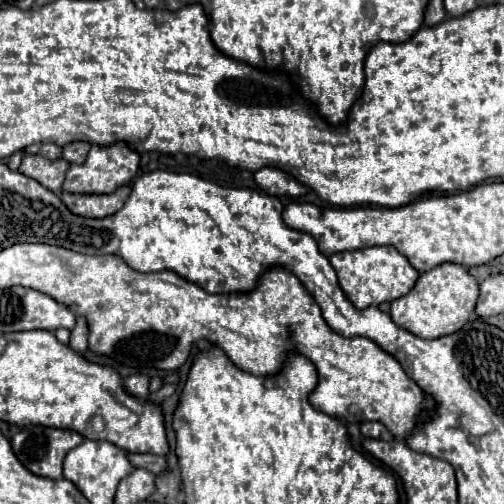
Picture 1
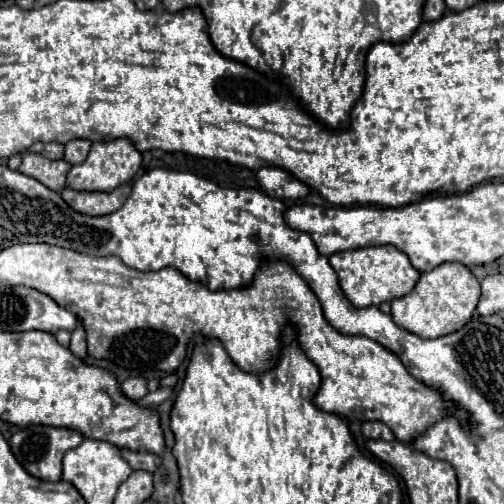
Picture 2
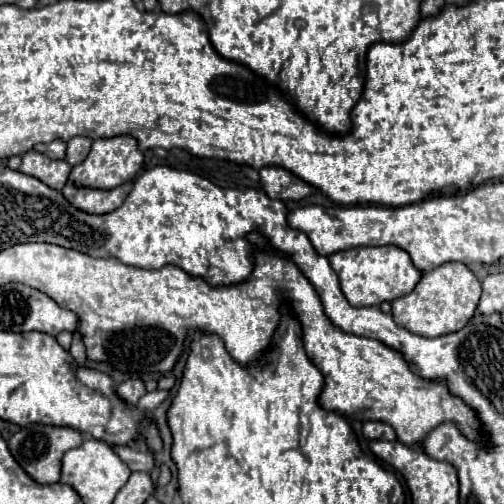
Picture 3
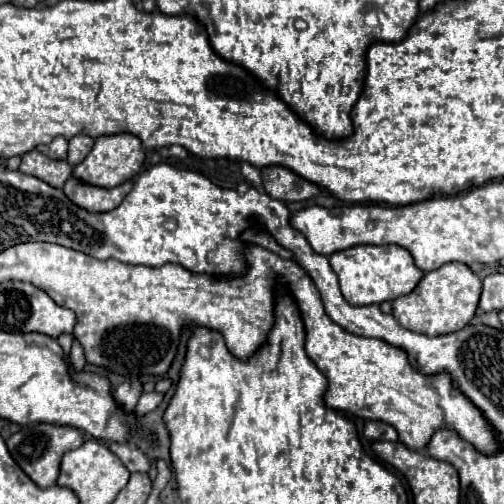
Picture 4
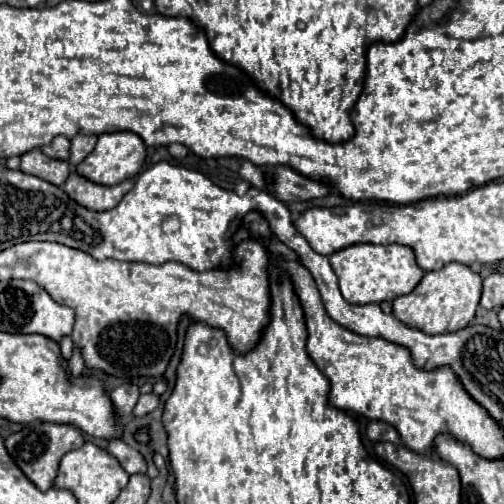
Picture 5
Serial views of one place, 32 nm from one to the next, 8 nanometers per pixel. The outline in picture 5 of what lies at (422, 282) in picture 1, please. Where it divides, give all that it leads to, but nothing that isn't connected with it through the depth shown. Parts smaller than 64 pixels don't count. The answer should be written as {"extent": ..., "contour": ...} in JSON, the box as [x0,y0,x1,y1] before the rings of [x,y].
{"extent":[392,262,482,334],"contour":[[[450,262],[440,270],[426,272],[420,284],[410,294],[398,296],[392,302],[394,306],[392,314],[402,324],[408,324],[410,328],[420,328],[422,332],[428,334],[456,332],[472,322],[476,306],[480,302],[480,294],[482,294],[482,278],[476,272],[472,272],[466,264]]]}

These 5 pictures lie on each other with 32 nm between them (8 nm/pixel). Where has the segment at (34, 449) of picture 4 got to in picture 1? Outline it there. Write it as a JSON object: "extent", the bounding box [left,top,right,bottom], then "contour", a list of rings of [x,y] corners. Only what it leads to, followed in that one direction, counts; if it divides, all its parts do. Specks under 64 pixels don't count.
{"extent":[12,426,84,480],"contour":[[[26,426],[12,438],[12,448],[30,472],[58,480],[62,478],[62,460],[66,452],[82,444],[82,440],[84,438],[74,430]]]}

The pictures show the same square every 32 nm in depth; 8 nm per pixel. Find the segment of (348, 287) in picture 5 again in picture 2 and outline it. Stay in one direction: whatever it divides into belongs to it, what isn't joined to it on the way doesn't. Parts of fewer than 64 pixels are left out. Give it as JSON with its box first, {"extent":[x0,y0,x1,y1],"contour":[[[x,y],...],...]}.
{"extent":[330,246,420,308],"contour":[[[368,246],[330,256],[330,264],[338,274],[340,288],[356,308],[378,306],[382,302],[406,296],[418,282],[420,272],[410,264],[408,256],[394,246]]]}

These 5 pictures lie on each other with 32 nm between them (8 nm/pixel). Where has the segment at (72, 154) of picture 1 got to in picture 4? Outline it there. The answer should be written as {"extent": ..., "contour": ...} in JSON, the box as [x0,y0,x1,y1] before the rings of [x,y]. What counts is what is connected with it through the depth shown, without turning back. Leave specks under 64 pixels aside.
{"extent":[68,134,94,166],"contour":[[[82,134],[74,136],[68,142],[68,164],[70,166],[80,164],[88,156],[88,152],[92,150],[92,144],[94,144],[94,140],[90,136],[82,136]]]}

